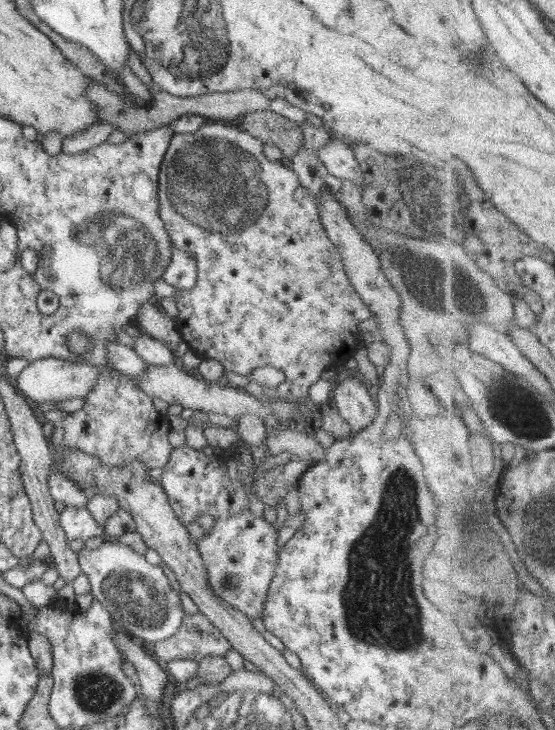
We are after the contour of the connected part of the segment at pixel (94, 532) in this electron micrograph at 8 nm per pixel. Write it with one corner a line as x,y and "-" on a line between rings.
66,506
59,515
59,525
64,529
68,539
80,538
86,541
88,538
100,536
105,532
86,507

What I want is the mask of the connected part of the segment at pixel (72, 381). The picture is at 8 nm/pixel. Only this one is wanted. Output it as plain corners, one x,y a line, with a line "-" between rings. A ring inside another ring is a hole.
46,358
29,362
17,376
14,388
22,397
30,399
33,403
50,400
59,402
72,398
85,398
98,383
98,377
100,377
100,368
90,366
85,359

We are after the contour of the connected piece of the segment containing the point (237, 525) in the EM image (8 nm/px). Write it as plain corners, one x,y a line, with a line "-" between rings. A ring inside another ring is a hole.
250,510
226,515
214,520
211,530
197,538
196,546
206,565
208,582
215,596
224,600
238,611
248,616
251,621
261,617
274,569
278,567
279,530
264,517
256,516

